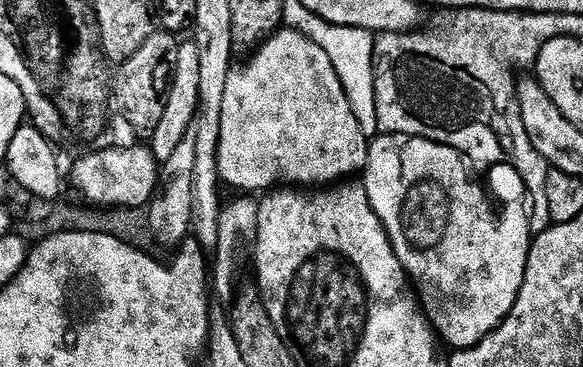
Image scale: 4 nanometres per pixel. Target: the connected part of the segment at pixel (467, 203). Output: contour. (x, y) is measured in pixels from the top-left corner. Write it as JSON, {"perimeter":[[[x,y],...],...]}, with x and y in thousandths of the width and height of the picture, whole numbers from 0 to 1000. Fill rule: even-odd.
{"perimeter":[[[674,360],[669,365],[650,365],[645,381],[642,373],[635,384],[630,409],[630,452],[619,471],[619,499],[633,529],[633,545],[643,580],[654,594],[654,605],[660,616],[664,643],[671,651],[674,681],[688,714],[688,725],[696,736],[717,804],[719,826],[726,831],[726,850],[732,869],[739,875],[739,888],[746,896],[751,924],[762,940],[765,940],[763,935],[775,937],[775,951],[780,954],[808,948],[828,929],[866,869],[873,856],[873,845],[880,845],[880,834],[887,823],[887,801],[894,790],[890,763],[901,768],[904,706],[907,703],[907,681],[914,651],[904,635],[904,599],[897,599],[897,556],[890,556],[890,545],[897,545],[897,523],[902,518],[901,496],[894,496],[894,485],[880,485],[880,471],[871,458],[859,463],[856,526],[866,537],[871,567],[863,599],[856,599],[856,610],[849,610],[849,599],[842,599],[842,578],[835,578],[835,556],[828,556],[828,534],[822,534],[822,512],[808,512],[808,501],[801,501],[801,480],[794,480],[791,420],[784,420],[779,409],[768,409],[767,403],[746,403],[746,392],[726,392],[720,371],[690,371],[684,360]]]}

